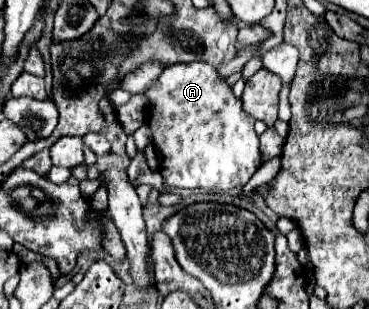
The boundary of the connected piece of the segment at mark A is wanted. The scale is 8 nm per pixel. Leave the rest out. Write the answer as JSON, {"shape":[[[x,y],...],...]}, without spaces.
{"shape":[[[206,63],[168,65],[154,87],[146,91],[150,101],[152,139],[162,151],[164,185],[180,189],[232,191],[244,187],[260,167],[254,117],[242,109],[228,83],[218,83],[214,67]]]}

